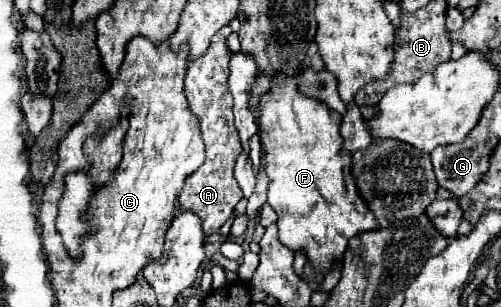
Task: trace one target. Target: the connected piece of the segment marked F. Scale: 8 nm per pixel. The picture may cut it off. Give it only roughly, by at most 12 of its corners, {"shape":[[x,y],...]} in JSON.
{"shape":[[279,74],[261,158],[279,240],[329,272],[377,228],[341,114]]}

